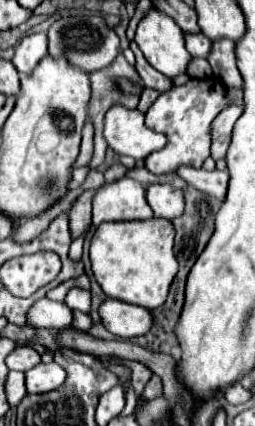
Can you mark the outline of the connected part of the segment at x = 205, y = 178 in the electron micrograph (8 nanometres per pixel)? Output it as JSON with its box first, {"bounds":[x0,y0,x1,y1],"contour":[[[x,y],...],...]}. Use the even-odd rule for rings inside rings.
{"bounds":[178,167,228,201],"contour":[[[180,167],[178,175],[192,187],[206,191],[208,195],[218,197],[220,201],[226,199],[228,193],[228,171],[204,171],[204,169],[194,169],[194,167]]]}

